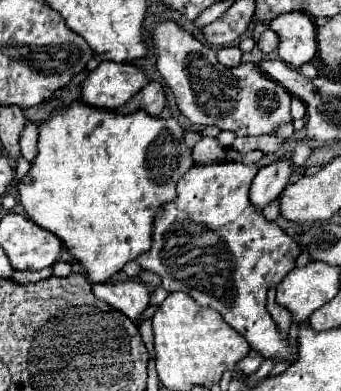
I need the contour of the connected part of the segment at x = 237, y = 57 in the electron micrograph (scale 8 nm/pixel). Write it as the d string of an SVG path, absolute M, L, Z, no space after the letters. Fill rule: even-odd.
M233 45L233 47L223 47L219 53L219 63L223 63L225 67L235 67L235 65L241 65L241 57L243 57L243 51Z

